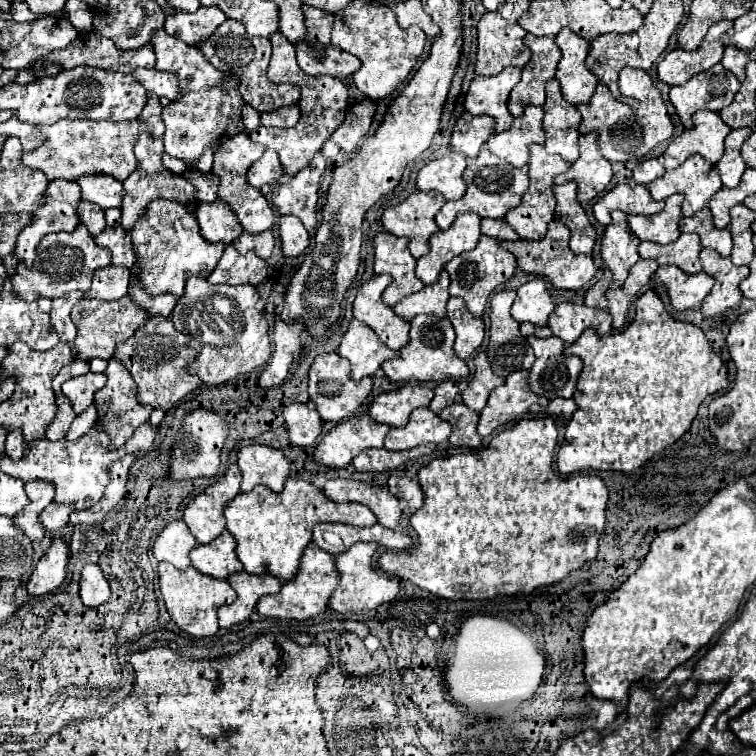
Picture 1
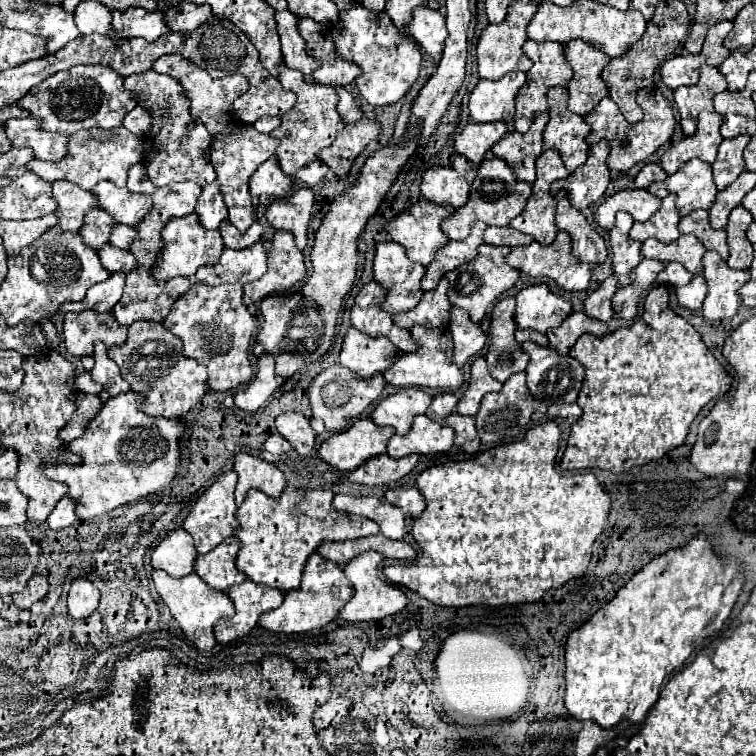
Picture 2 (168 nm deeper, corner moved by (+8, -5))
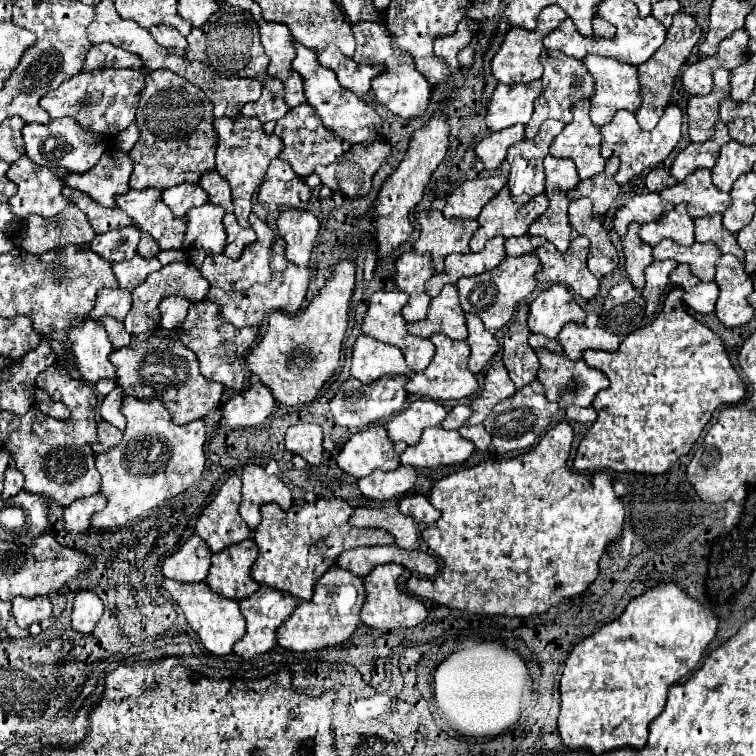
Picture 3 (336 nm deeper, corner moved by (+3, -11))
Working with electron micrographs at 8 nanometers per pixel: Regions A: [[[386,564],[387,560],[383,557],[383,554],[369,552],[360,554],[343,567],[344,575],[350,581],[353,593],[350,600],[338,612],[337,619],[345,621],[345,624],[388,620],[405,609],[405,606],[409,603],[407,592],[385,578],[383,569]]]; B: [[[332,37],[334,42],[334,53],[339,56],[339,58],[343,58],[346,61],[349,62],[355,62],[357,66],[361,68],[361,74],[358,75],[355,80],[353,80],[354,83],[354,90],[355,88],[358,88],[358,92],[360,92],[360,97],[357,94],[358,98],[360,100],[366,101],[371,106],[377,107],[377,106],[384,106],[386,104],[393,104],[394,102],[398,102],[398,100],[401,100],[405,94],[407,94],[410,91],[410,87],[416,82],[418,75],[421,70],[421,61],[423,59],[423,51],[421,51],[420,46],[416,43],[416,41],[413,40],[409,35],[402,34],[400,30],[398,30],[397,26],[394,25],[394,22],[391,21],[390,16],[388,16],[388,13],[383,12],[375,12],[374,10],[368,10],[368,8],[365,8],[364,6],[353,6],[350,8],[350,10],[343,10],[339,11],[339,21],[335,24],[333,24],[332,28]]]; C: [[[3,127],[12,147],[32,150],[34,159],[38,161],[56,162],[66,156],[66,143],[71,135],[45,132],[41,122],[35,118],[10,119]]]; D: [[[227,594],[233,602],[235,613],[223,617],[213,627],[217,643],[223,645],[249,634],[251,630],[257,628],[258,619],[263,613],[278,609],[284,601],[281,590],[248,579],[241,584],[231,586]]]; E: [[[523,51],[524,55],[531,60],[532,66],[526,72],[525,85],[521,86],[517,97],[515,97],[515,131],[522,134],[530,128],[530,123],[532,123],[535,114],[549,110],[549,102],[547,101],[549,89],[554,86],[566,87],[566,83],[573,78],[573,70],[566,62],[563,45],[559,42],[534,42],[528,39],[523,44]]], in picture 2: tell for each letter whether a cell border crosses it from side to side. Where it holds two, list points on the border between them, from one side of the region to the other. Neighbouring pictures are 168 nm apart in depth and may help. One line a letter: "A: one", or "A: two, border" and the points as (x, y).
A: one
B: one
C: one
D: one
E: one

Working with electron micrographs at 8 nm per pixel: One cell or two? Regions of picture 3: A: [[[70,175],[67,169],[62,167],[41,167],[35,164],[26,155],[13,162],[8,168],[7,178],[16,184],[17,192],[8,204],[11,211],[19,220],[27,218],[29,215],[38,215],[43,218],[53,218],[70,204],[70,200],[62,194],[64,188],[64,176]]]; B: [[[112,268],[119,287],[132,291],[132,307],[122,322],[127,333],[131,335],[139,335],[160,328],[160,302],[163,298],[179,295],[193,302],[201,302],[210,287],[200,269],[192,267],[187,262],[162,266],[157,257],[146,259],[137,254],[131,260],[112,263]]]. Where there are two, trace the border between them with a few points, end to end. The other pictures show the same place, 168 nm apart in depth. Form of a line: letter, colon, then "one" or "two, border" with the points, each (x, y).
A: one
B: two, border (162, 267), (153, 271), (141, 284), (131, 290)

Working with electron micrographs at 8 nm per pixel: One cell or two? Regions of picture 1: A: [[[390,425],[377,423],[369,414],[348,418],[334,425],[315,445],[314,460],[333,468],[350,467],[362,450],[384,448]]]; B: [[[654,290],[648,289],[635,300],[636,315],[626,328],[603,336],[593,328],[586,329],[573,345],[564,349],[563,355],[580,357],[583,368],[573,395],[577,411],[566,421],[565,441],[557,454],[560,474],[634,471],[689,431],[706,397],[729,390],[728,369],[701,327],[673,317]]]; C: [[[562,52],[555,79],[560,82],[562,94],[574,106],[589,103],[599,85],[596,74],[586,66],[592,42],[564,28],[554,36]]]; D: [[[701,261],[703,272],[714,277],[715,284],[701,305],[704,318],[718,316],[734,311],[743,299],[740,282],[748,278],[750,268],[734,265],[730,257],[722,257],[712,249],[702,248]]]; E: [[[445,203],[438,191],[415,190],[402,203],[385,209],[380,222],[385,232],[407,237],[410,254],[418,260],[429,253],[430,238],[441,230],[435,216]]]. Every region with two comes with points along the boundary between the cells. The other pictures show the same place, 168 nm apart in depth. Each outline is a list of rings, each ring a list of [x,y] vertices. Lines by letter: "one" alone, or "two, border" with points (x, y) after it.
A: one
B: one
C: one
D: one
E: one

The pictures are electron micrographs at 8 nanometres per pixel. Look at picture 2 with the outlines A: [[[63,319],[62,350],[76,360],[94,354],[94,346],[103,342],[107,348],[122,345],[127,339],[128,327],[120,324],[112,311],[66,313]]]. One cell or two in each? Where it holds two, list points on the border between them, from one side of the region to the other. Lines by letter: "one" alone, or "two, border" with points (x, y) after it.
A: one

